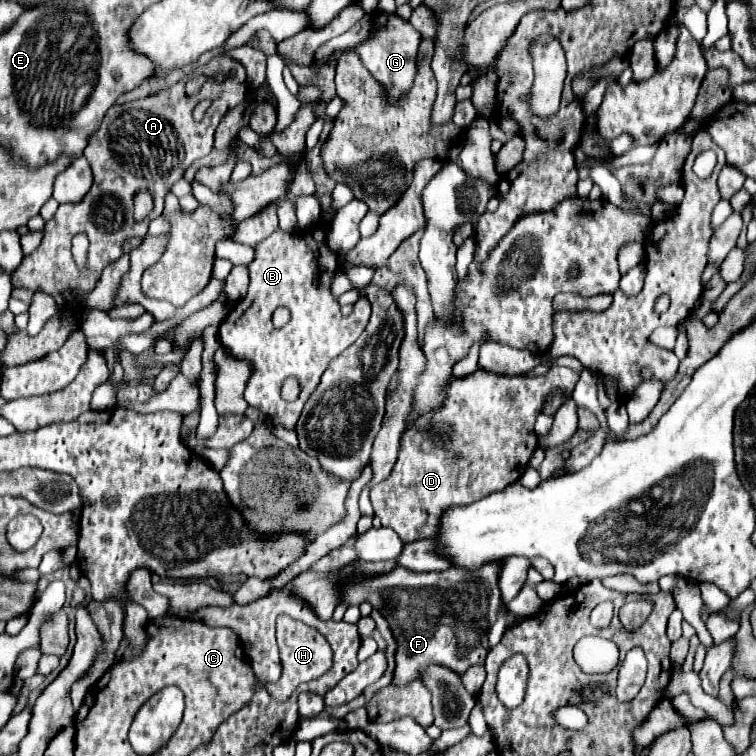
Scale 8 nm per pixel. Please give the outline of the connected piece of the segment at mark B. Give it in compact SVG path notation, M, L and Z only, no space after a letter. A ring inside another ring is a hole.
M327 225L315 227L303 235L275 231L255 247L255 259L249 263L249 291L245 299L235 303L219 327L219 341L227 353L253 363L253 373L245 387L245 401L257 407L265 417L277 419L277 423L289 431L295 431L303 405L325 371L321 369L323 363L331 363L331 359L347 349L369 321L369 313L341 315L330 290L333 273L339 270L337 254L327 247ZM309 239L315 239L313 249L309 249ZM277 307L291 309L291 321L283 329L275 329L271 323L271 315ZM287 377L299 381L301 393L297 401L285 401L281 397L281 387Z

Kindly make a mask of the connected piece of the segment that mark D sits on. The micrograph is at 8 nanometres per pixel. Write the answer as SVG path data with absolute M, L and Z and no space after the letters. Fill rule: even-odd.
M551 367L539 377L507 377L477 369L463 379L453 379L443 409L429 413L427 417L419 417L419 421L401 437L399 457L391 475L381 481L377 489L371 489L371 503L375 515L381 519L381 525L391 527L401 541L429 539L435 535L435 529L439 527L439 513L443 513L447 505L469 505L471 501L505 489L511 481L517 481L537 449L533 425L545 397L557 387L571 395L577 381L579 371L567 367Z

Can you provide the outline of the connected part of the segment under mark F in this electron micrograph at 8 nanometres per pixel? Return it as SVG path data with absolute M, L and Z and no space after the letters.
M499 561L483 565L471 573L459 569L411 573L403 567L365 577L345 577L337 585L337 593L343 605L371 603L387 619L393 637L397 641L395 673L391 685L405 687L421 677L421 669L429 665L443 665L459 675L469 665L483 665L489 653L489 629L497 619L497 607L501 605L501 593L495 585Z

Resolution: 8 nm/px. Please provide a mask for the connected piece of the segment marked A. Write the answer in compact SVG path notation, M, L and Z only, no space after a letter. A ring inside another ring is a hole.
M199 67L189 77L181 79L173 87L161 89L157 95L137 99L123 105L113 105L97 133L89 137L89 145L83 155L93 169L93 187L79 203L59 205L55 217L45 225L43 243L31 255L23 257L21 265L11 273L11 285L27 287L31 291L43 291L57 299L59 293L69 293L69 307L79 307L77 295L87 293L85 281L97 281L103 267L117 261L123 255L123 245L133 237L145 237L151 219L163 213L163 197L171 185L183 177L185 169L199 157L205 157L213 149L213 133L219 119L227 109L235 107L247 91L243 69L229 75L225 81L211 77L211 67ZM195 75L205 75L207 81L195 97L185 95L185 83ZM203 99L211 101L201 123L195 123L191 111ZM137 191L149 191L155 197L155 211L141 223L133 221L133 195ZM77 233L89 237L89 271L77 271L71 257L71 239Z

